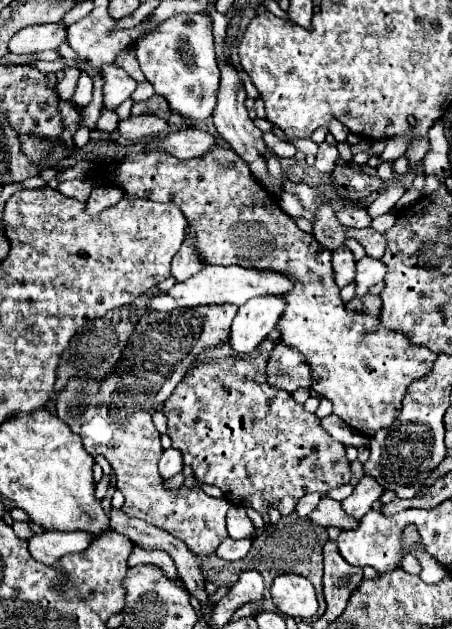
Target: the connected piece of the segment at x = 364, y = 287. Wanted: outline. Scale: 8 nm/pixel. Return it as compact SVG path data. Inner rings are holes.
M364 256L358 264L356 264L356 296L364 296L368 292L368 288L376 282L380 282L386 274L386 266L382 260L372 258L372 256Z

